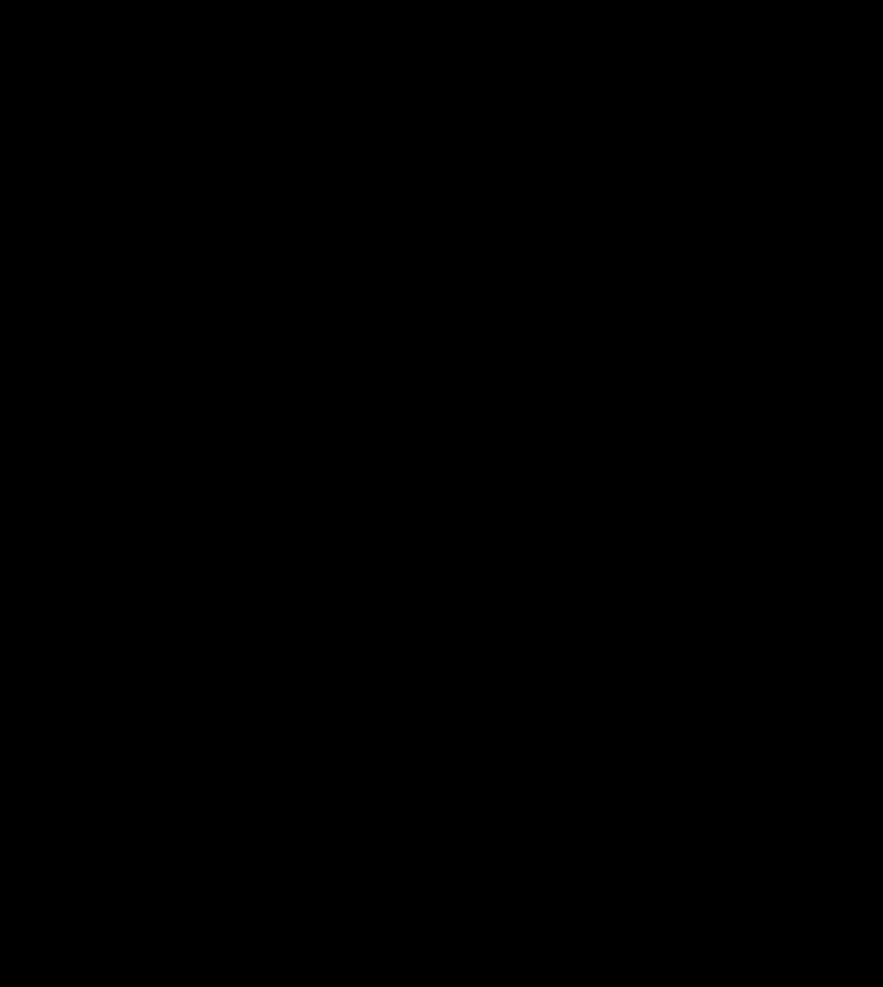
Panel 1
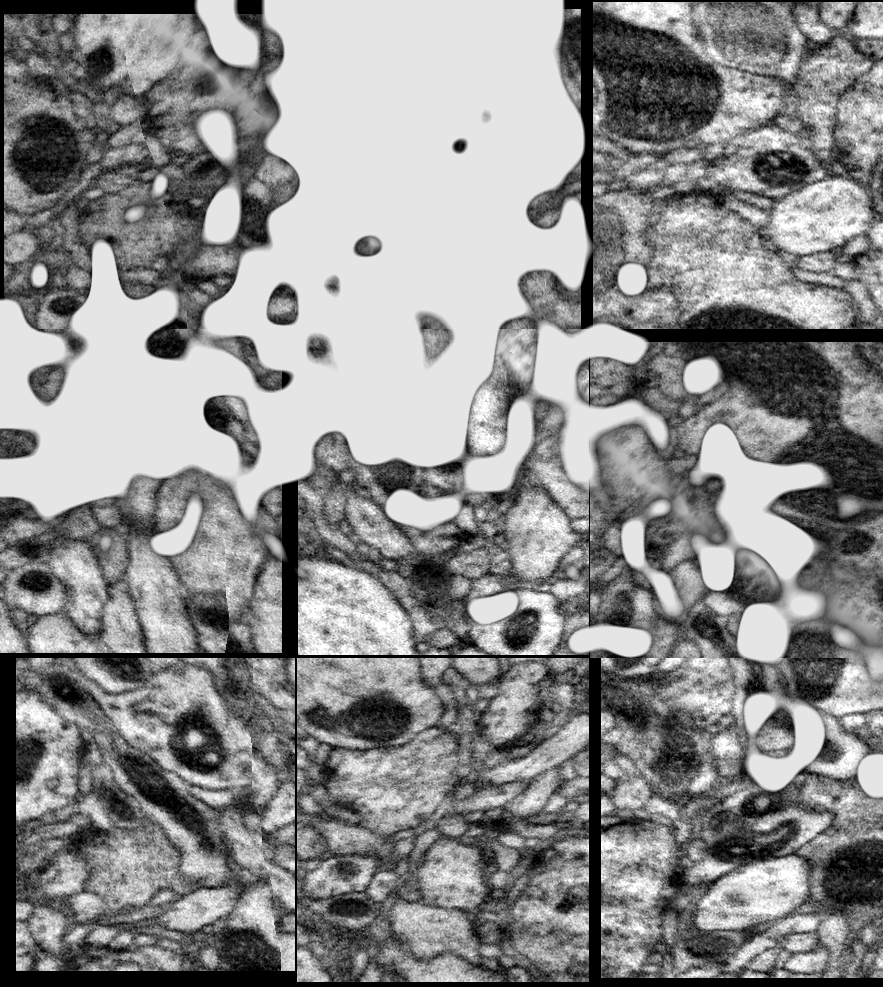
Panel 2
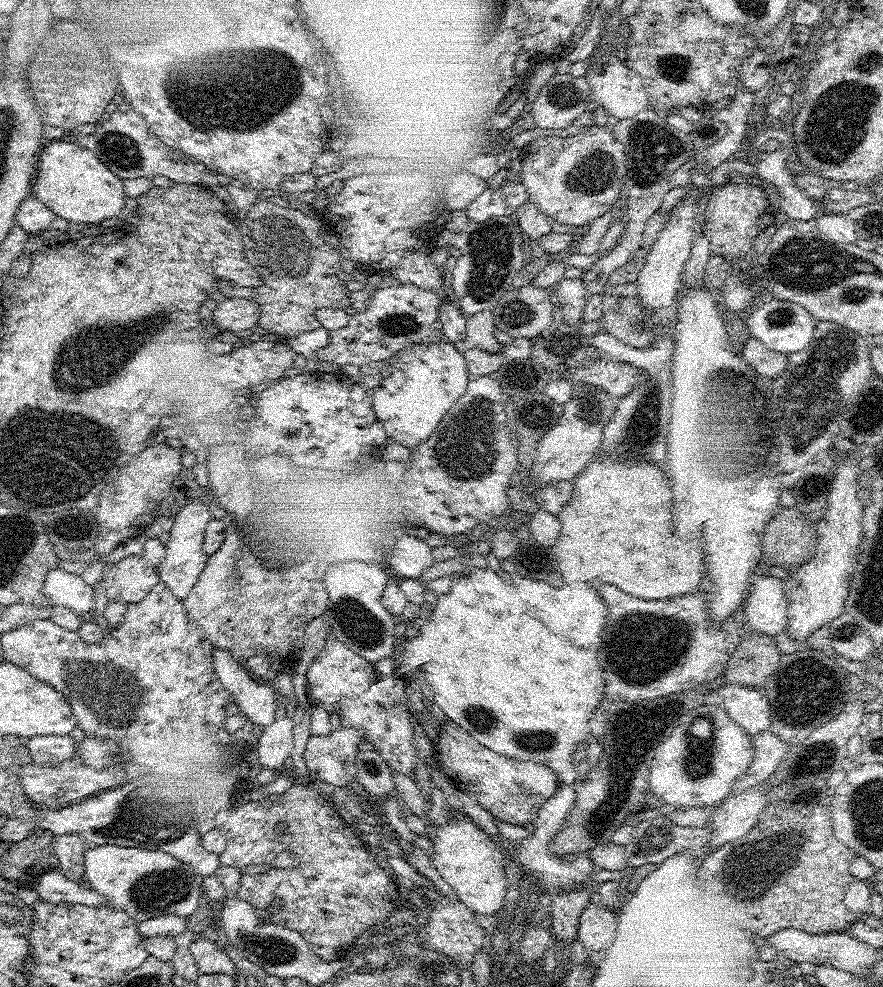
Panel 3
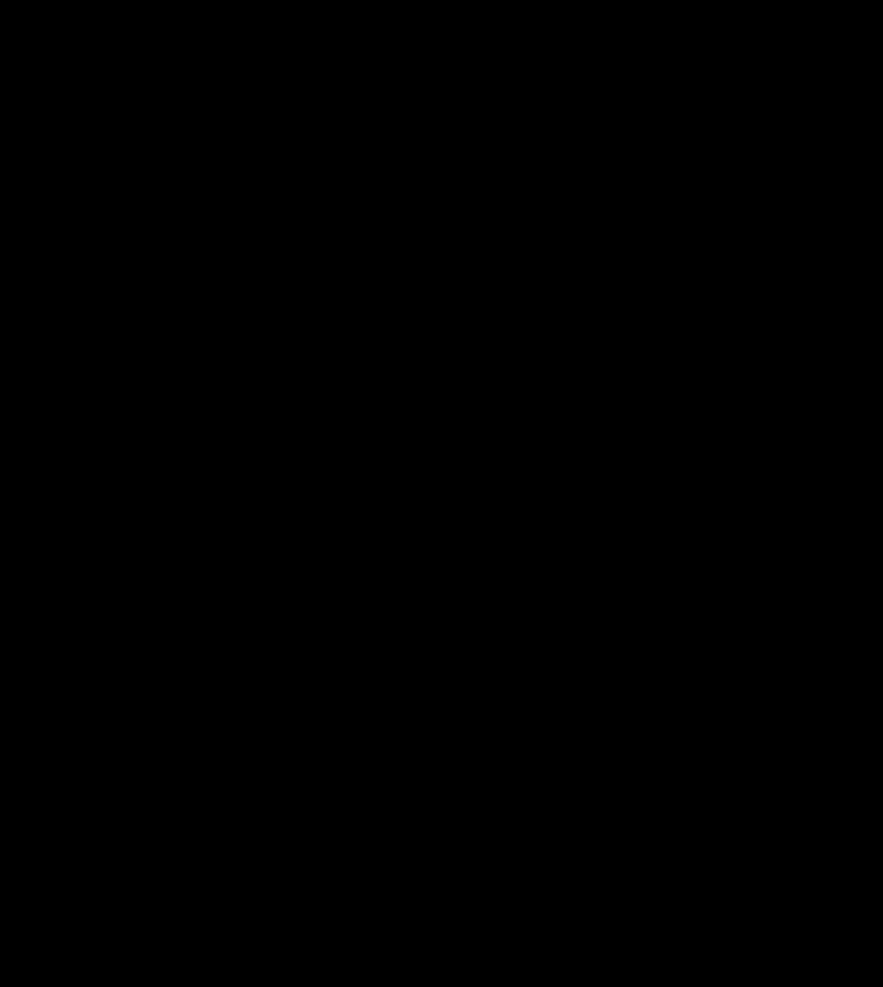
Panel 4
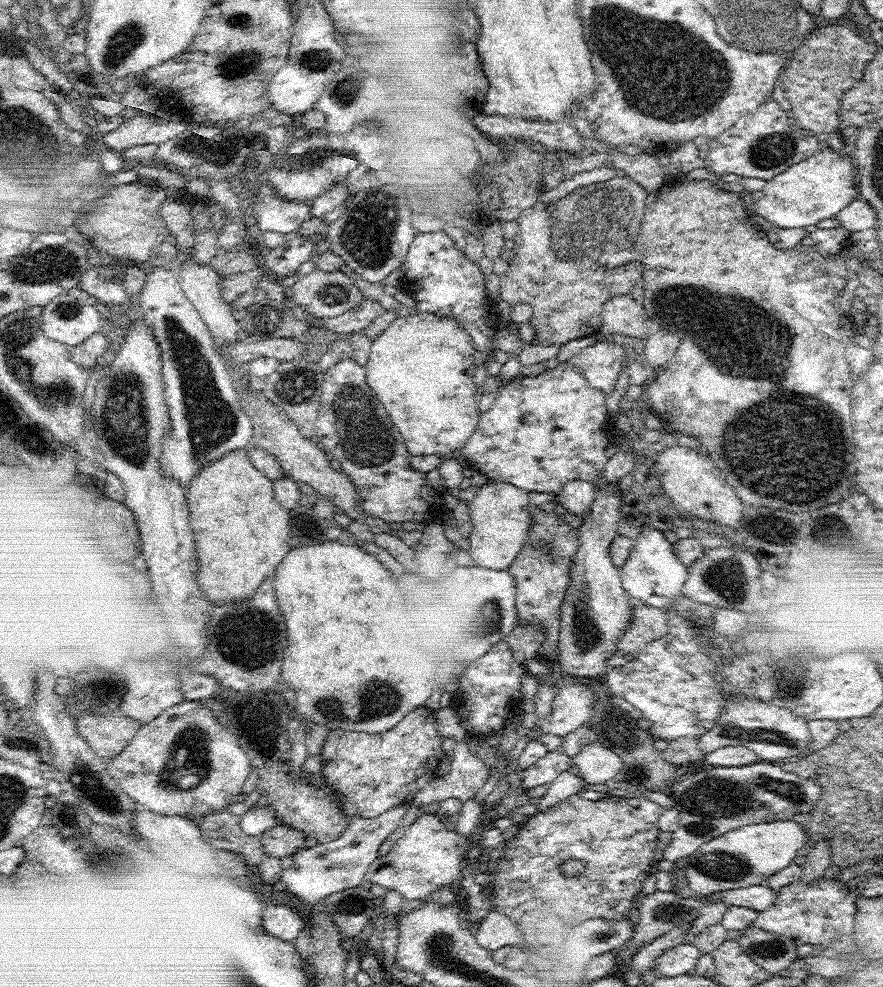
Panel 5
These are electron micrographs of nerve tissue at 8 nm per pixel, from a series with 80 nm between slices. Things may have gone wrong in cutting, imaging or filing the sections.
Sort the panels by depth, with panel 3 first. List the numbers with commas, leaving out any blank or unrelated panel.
3, 5, 2

